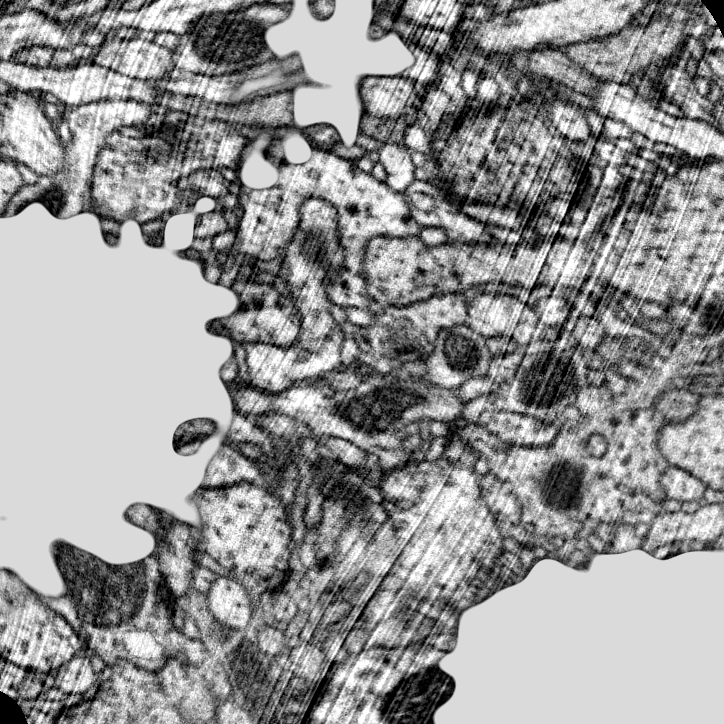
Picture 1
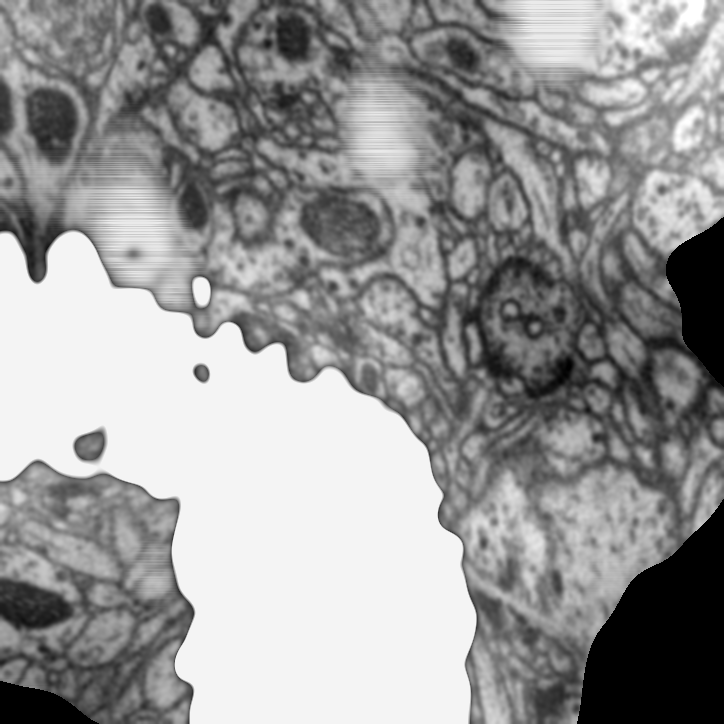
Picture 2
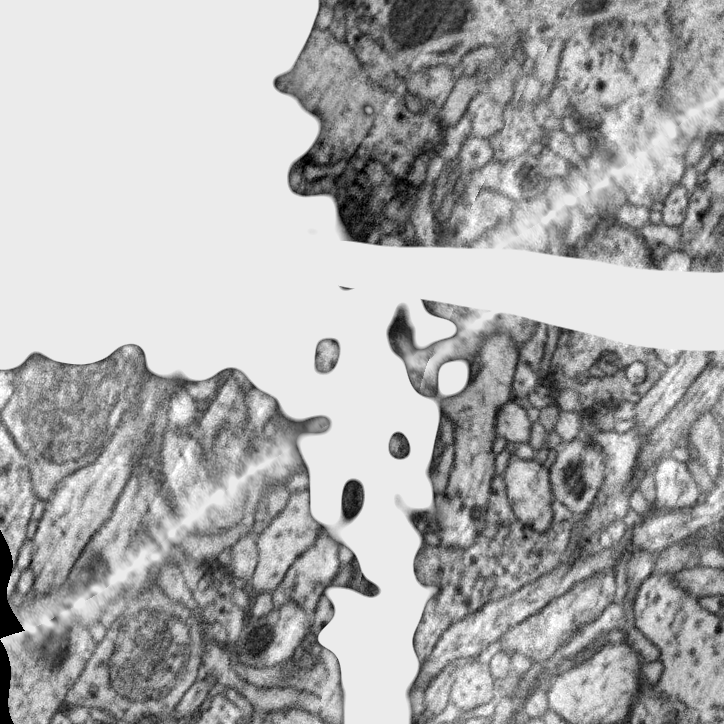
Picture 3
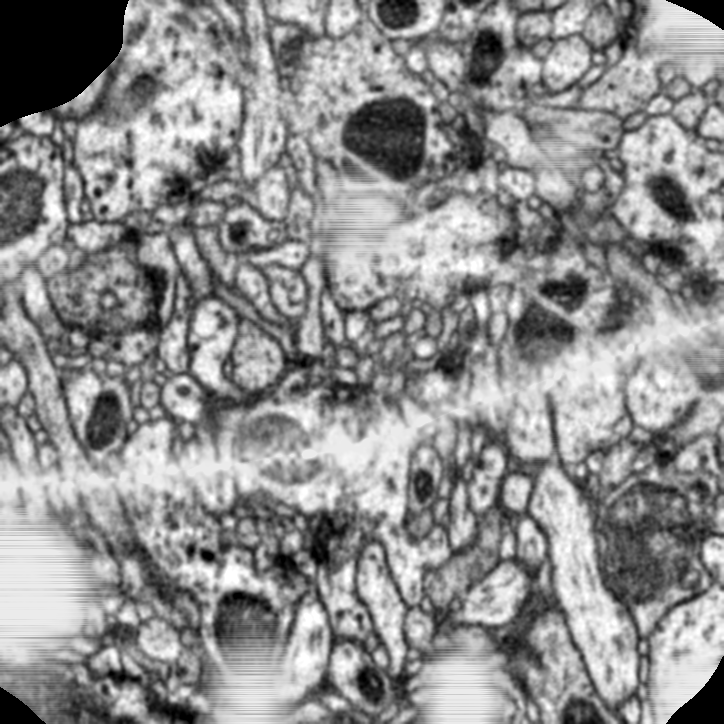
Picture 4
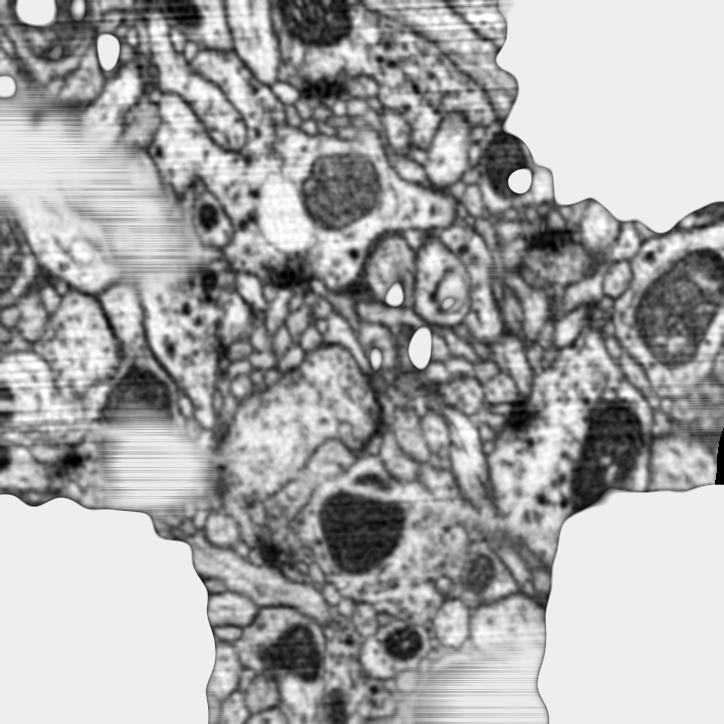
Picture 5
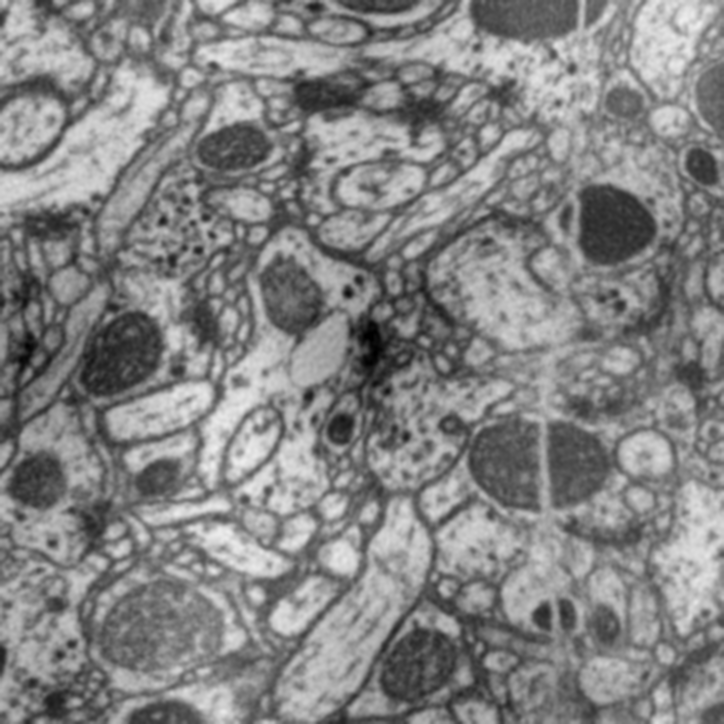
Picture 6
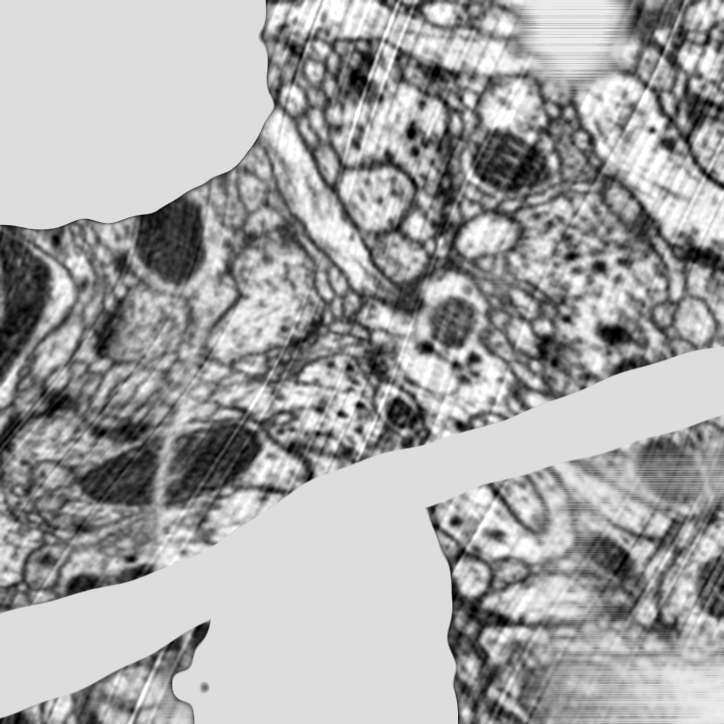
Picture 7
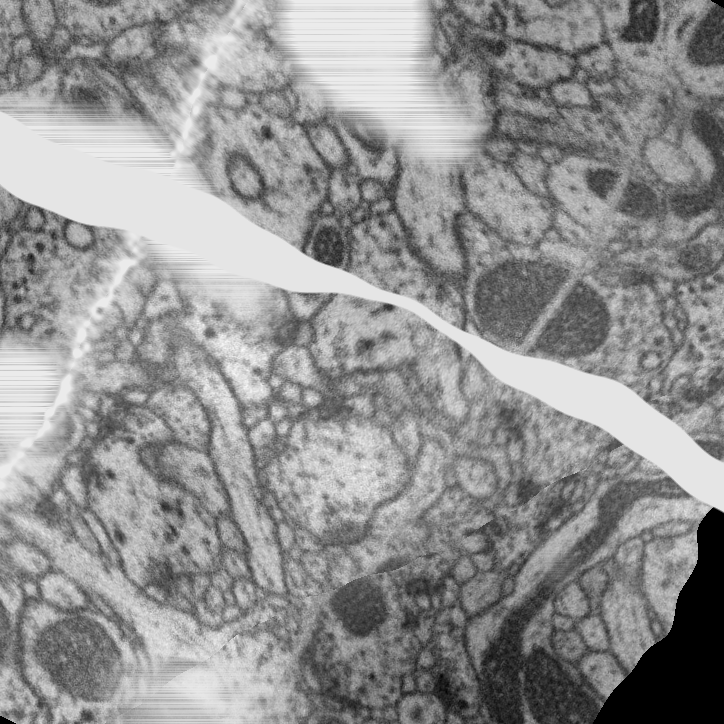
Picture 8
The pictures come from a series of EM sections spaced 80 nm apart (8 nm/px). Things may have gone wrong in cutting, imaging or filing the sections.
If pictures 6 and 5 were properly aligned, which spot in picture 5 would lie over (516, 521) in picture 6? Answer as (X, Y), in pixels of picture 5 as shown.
(88, 395)

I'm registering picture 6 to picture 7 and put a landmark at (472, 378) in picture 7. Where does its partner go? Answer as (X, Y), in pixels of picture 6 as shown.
(278, 366)

